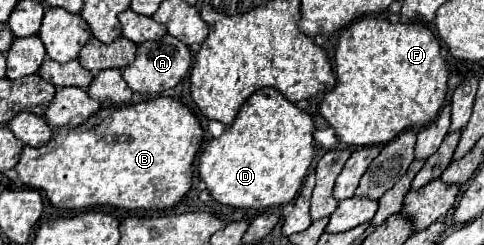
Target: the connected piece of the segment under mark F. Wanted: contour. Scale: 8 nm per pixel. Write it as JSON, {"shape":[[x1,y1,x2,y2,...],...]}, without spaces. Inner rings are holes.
{"shape":[[364,16,340,32,334,54,334,74,336,86,324,96,320,114,336,130,336,136,342,144,356,148,386,144,406,128,418,130,426,126,426,122,432,122,442,108,448,90,448,68,440,56,438,38,418,22,392,24,376,16]]}

